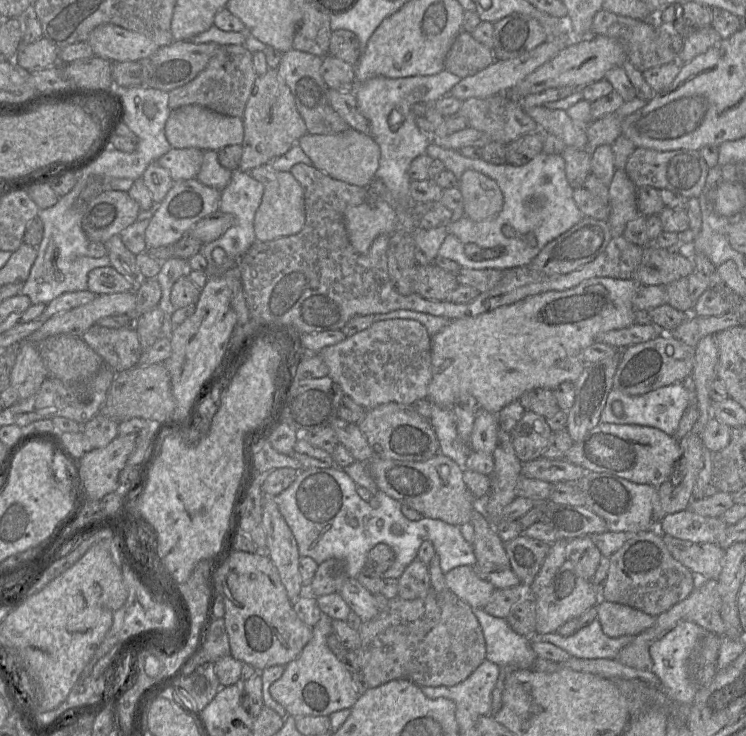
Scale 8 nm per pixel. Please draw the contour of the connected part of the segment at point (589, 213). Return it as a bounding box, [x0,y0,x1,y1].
[573,174,610,221]

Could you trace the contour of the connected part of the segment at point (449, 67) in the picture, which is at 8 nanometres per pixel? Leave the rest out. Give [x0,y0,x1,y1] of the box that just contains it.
[445,31,495,79]

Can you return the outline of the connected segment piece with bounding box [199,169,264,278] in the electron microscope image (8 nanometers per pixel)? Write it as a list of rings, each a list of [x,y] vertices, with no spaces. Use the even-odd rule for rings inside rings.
[[[239,169],[232,171],[231,180],[228,185],[221,191],[219,210],[234,216],[234,224],[217,240],[202,244],[199,253],[206,258],[207,267],[205,273],[207,278],[219,277],[235,263],[233,259],[240,260],[249,248],[257,241],[254,232],[254,217],[261,203],[264,193],[264,185],[253,178],[248,172]],[[215,248],[222,248],[231,258],[224,260],[222,266],[217,266],[212,259],[212,251]]]

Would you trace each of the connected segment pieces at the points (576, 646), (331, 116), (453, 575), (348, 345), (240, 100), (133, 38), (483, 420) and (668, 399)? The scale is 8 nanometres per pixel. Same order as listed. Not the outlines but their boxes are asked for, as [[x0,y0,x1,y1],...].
[[528,619,635,659],[277,49,350,135],[444,566,495,608],[317,320,432,410],[168,45,257,117],[87,24,159,63],[469,408,498,455],[600,382,690,436]]

